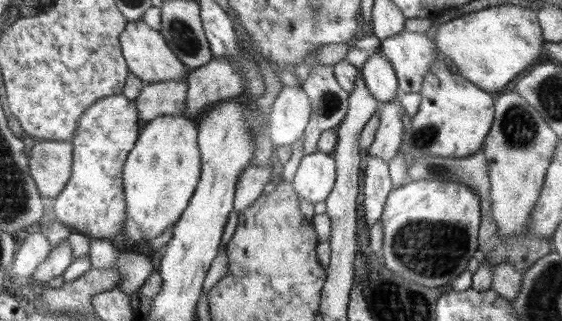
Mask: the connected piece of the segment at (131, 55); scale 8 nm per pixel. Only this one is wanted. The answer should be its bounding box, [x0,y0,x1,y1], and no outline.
[119,19,190,84]

